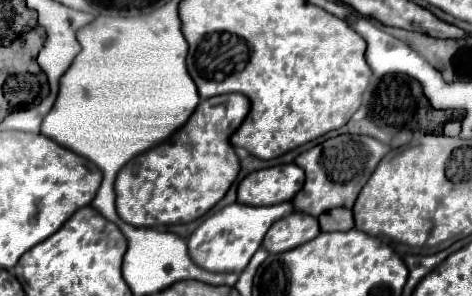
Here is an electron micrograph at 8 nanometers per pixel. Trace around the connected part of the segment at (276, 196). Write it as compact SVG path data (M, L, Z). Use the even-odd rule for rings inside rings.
M275 165L249 173L237 187L237 201L245 205L275 205L291 201L303 187L303 171L289 165Z

